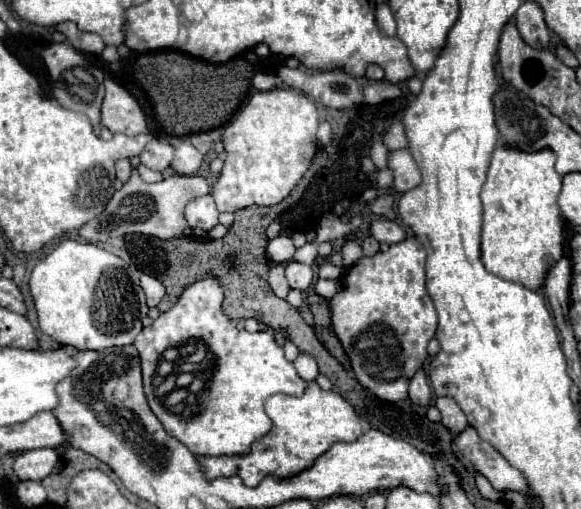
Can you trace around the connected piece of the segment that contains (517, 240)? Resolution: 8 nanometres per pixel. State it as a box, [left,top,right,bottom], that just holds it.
[482,146,562,288]

